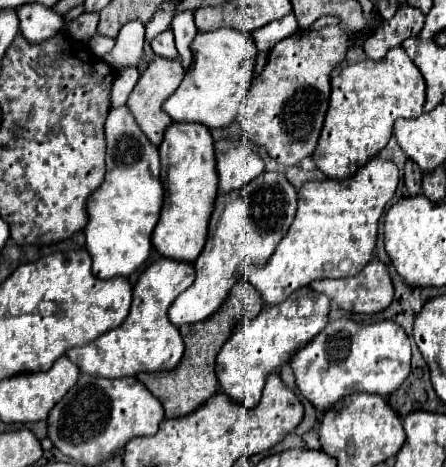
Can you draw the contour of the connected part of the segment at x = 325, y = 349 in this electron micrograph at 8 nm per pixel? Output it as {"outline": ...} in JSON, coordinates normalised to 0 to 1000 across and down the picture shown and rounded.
{"outline":[[[785,681],[744,685],[722,715],[650,767],[664,827],[709,878],[731,882],[762,852],[794,839],[830,839],[870,848],[919,801],[919,728],[915,715],[879,685],[839,694],[803,694]]]}

